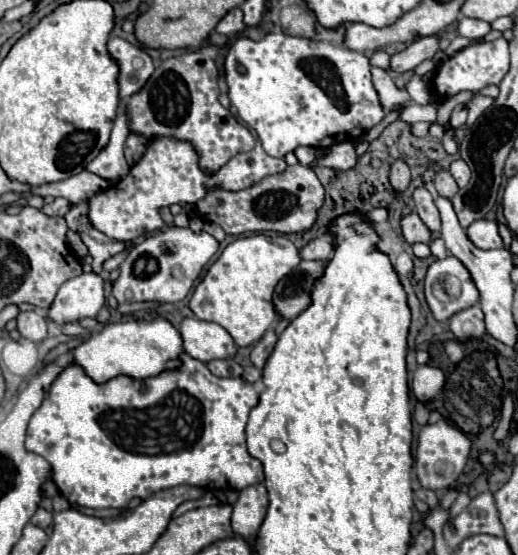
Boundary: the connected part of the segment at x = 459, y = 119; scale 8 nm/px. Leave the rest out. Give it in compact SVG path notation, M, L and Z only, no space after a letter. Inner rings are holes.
M457 105L455 111L453 111L453 115L451 115L449 125L451 125L453 129L459 129L459 127L465 125L465 121L467 121L467 105Z

